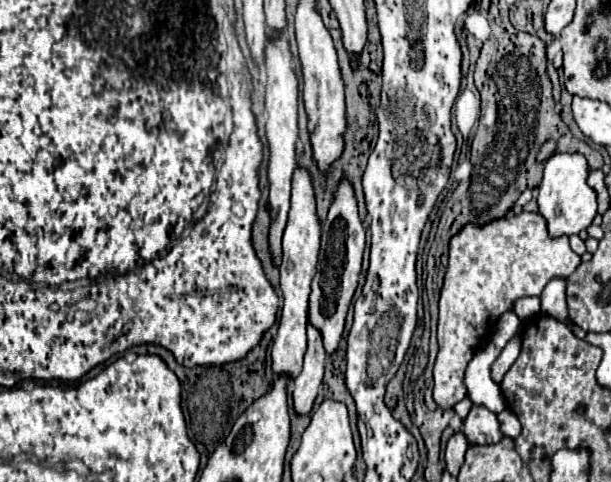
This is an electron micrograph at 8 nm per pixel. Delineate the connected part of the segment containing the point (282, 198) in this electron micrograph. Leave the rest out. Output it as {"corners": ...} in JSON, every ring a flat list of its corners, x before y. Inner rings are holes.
{"corners":[[276,37,274,43,266,47,266,139,268,139,268,181,270,181,270,231,268,231,268,251,272,255,274,267,282,263,282,231,288,219,290,209,290,189,292,189,292,173,296,169,296,141,298,141,298,81,292,73,288,41,284,37]]}

